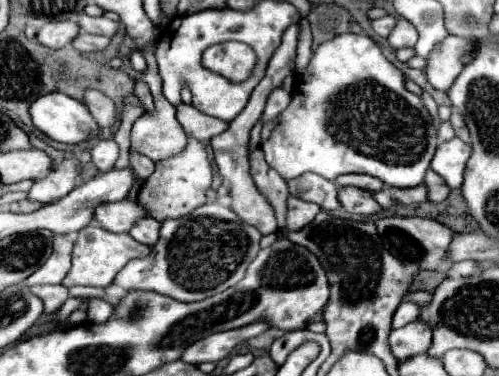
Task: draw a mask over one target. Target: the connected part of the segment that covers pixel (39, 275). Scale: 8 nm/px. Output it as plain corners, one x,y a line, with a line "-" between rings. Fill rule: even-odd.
55,236
53,254
25,282
29,286
35,286
35,284
59,284
65,278
65,274
67,274
67,270
71,266
71,248
73,248
73,242
67,236

